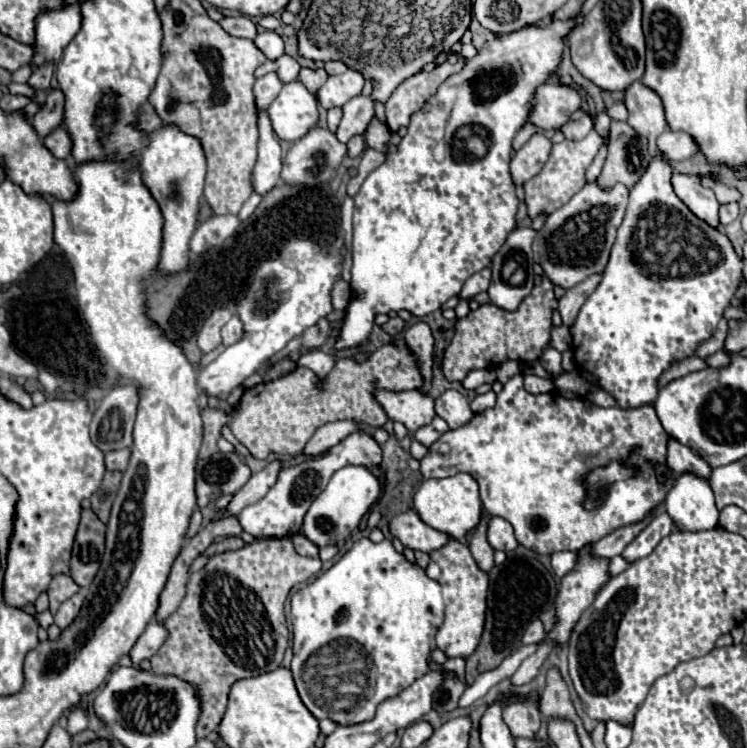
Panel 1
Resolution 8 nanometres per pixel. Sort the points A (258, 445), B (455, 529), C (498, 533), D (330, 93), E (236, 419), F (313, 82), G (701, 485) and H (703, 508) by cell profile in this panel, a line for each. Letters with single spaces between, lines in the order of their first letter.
A E
B
C
D
F
G H

